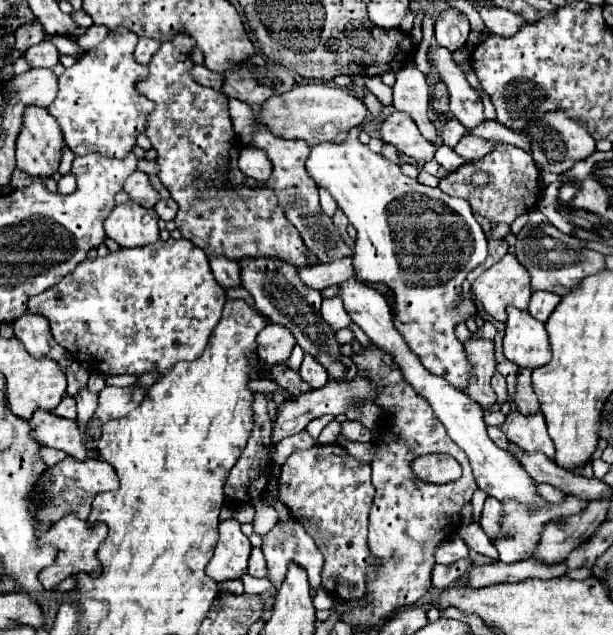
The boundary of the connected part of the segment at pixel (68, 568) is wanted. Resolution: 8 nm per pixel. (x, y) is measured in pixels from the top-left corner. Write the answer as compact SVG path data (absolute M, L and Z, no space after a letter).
M74 514L68 516L68 518L64 518L64 520L60 520L60 522L56 522L56 524L52 524L52 526L38 538L38 540L40 540L40 542L38 542L40 546L50 544L50 546L54 546L54 548L58 550L56 562L54 562L52 566L40 570L40 574L38 574L38 580L42 582L42 586L44 586L46 590L54 590L64 578L74 576L74 574L80 574L80 572L86 572L86 574L90 574L90 576L98 576L98 574L100 574L100 562L98 562L98 558L96 558L96 552L98 552L100 544L102 544L104 538L106 538L106 530L108 530L108 528L104 528L104 524L96 524L94 528L88 528L88 522L76 518Z

